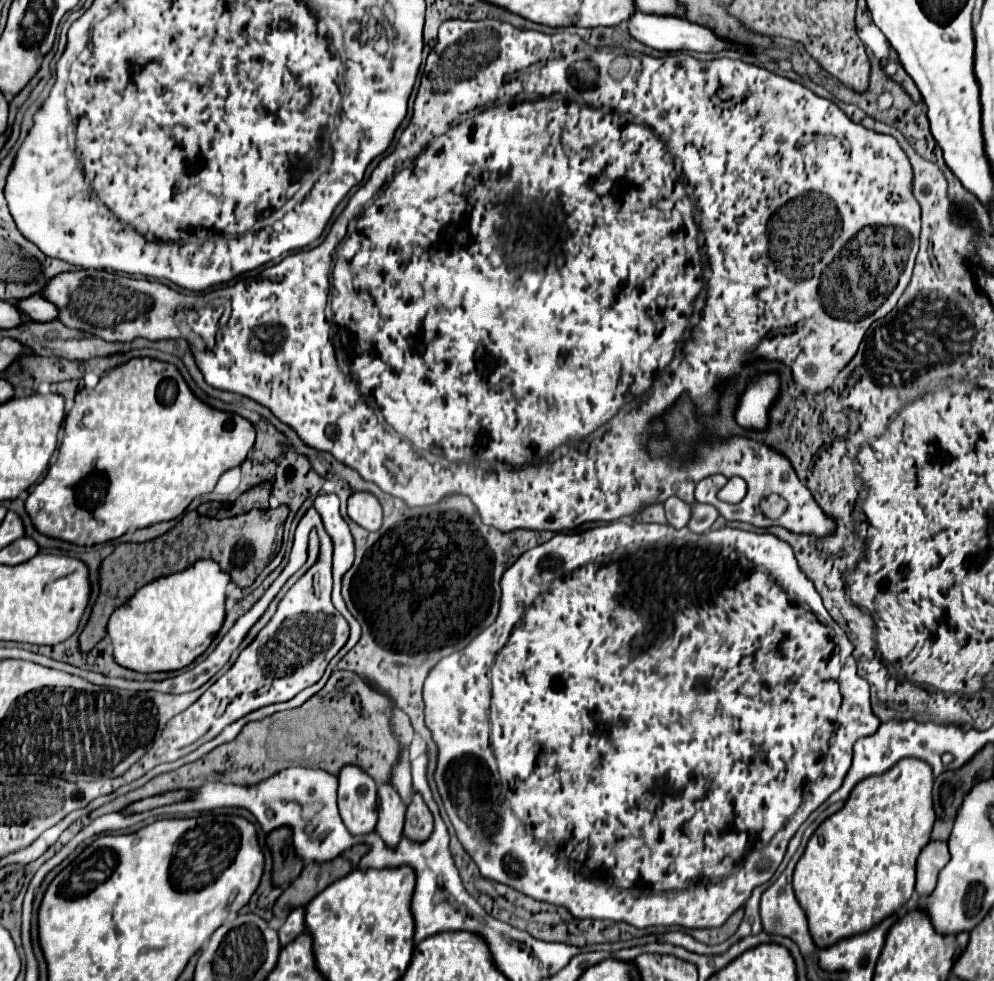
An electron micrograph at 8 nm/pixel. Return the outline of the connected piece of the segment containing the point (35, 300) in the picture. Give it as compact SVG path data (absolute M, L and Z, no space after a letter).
M31 296L23 300L23 304L19 304L19 310L35 322L51 322L59 318L57 306L43 296Z

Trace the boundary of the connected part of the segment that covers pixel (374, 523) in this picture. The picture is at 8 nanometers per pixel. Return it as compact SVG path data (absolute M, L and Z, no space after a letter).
M355 492L355 496L349 498L349 506L347 506L347 514L349 518L359 524L361 528L375 532L381 528L381 504L373 494L367 492Z

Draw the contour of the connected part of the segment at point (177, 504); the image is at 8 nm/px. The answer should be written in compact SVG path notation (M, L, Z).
M133 358L107 372L95 388L83 388L65 418L57 460L45 480L25 500L25 510L37 532L77 546L115 540L127 530L147 528L177 518L195 496L209 494L219 476L243 464L255 444L255 430L237 414L219 412L203 404L189 390L173 364L151 358Z

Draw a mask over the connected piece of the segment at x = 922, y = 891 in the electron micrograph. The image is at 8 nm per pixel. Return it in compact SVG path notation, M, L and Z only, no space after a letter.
M929 842L917 858L917 894L929 896L935 890L941 868L949 862L947 842Z

